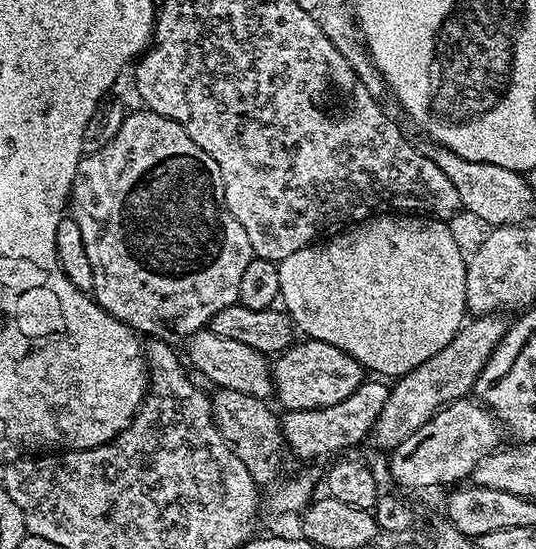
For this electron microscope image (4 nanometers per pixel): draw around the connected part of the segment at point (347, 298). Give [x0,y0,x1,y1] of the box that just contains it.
[277,211,467,379]

